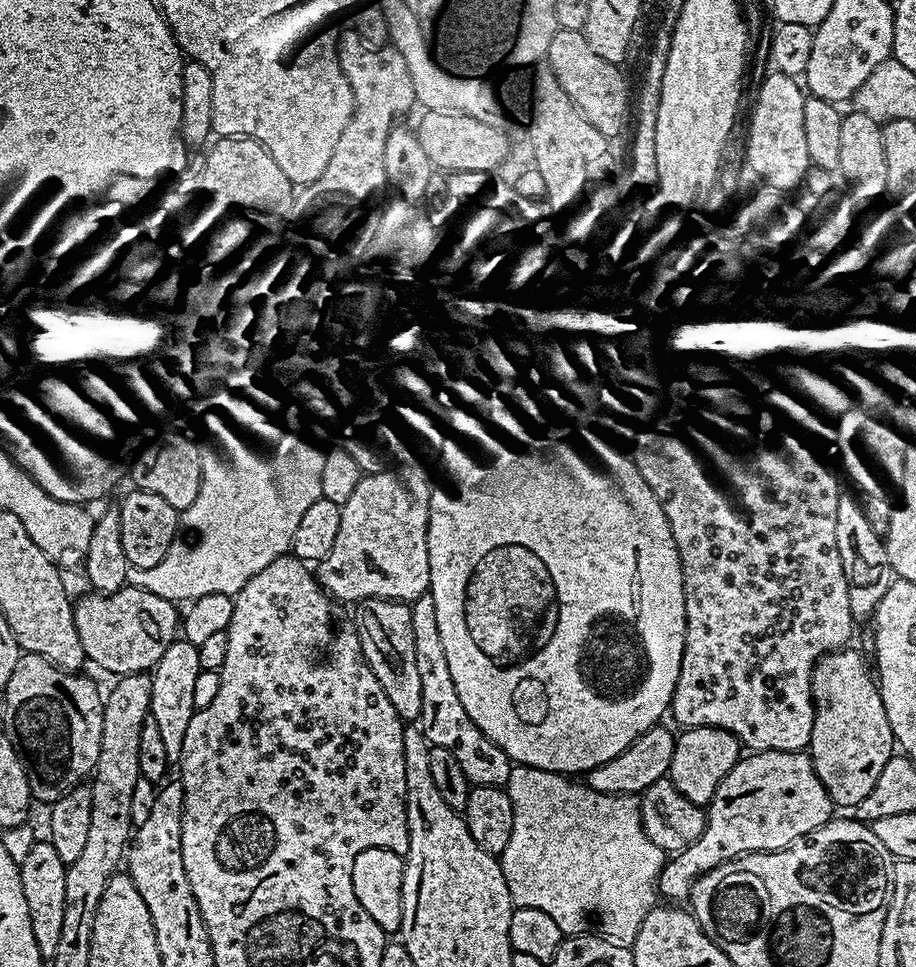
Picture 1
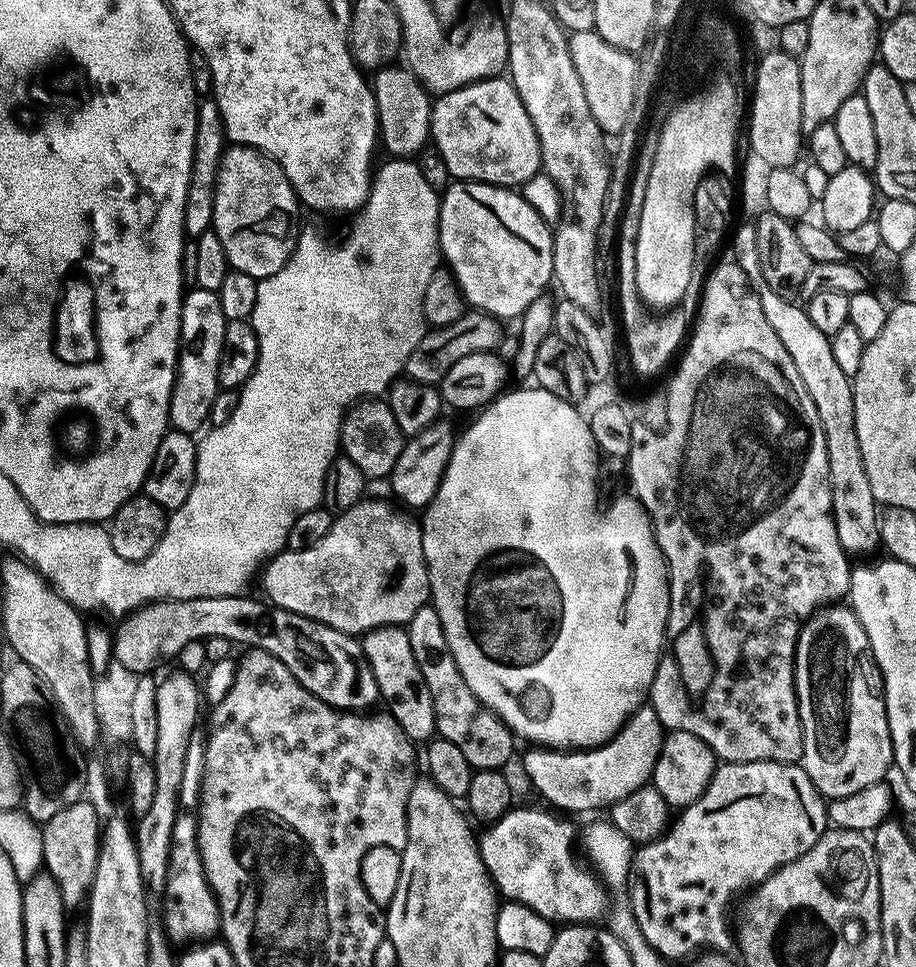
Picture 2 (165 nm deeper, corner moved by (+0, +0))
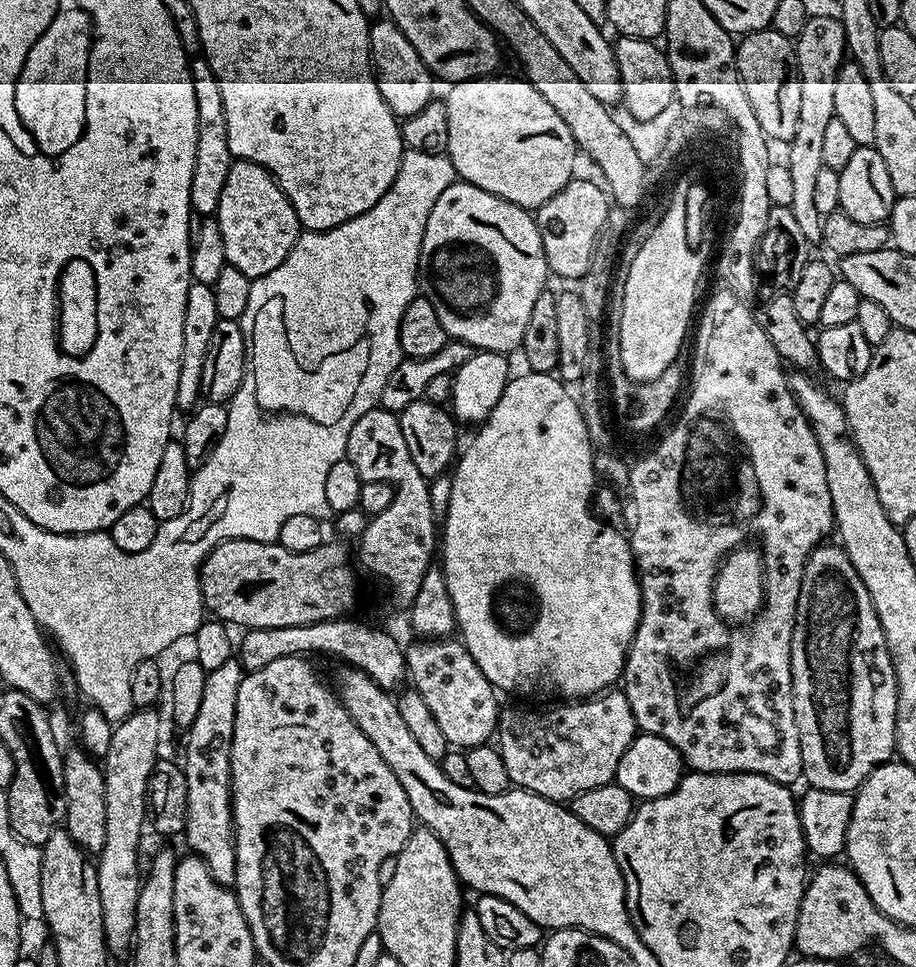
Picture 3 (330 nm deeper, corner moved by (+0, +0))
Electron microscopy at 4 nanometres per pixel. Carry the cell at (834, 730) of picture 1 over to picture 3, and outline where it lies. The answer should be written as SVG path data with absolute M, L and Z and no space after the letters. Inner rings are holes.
M825 542L808 555L808 561L802 574L802 586L796 603L796 621L792 635L792 653L790 666L792 667L792 701L794 702L794 718L798 726L798 738L802 746L803 779L814 788L822 790L838 790L839 792L855 793L864 783L872 771L879 764L887 764L893 759L896 752L896 671L892 665L892 655L886 646L886 638L882 626L878 622L878 614L874 610L874 602L862 582L858 578L858 570L844 553L843 547Z

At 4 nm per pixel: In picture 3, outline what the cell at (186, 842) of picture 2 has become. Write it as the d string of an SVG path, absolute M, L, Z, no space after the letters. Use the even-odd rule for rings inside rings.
M233 658L222 662L222 666L218 666L218 670L208 673L206 678L206 687L202 690L202 703L198 706L198 714L194 718L192 725L186 729L188 736L184 740L184 760L182 759L182 767L186 774L186 826L184 827L183 839L188 839L188 844L193 853L206 862L206 866L210 870L210 874L217 880L219 884L225 886L235 885L236 882L236 832L232 829L232 775L230 774L230 746L232 745L232 735L234 734L234 718L236 717L236 707L238 706L238 686L244 681L245 671L240 666L239 659Z

